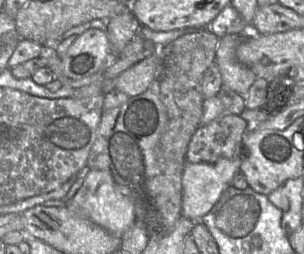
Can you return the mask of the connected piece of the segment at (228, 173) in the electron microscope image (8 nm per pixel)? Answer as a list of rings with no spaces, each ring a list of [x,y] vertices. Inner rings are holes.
[[[242,156],[233,159],[220,159],[214,163],[186,163],[182,175],[181,215],[195,222],[200,222],[218,202],[223,192],[231,186],[236,174],[240,173]]]

